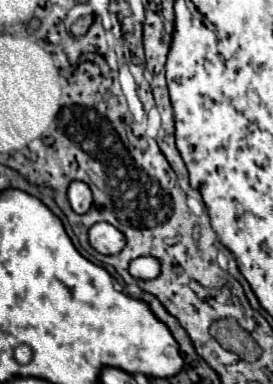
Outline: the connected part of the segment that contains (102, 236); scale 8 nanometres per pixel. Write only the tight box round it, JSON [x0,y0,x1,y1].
[90,222,126,254]

